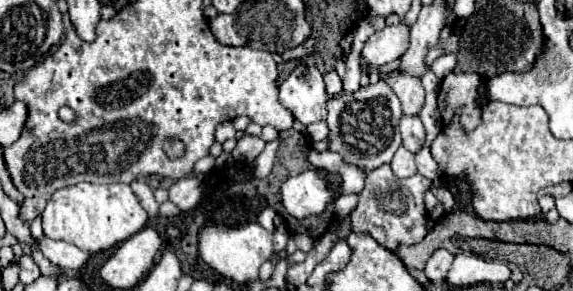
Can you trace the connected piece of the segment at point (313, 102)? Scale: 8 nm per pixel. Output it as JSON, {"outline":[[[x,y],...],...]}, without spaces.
{"outline":[[[302,62],[280,84],[280,102],[302,124],[324,120],[326,100],[328,96],[324,90],[324,80],[316,66],[308,66]]]}

